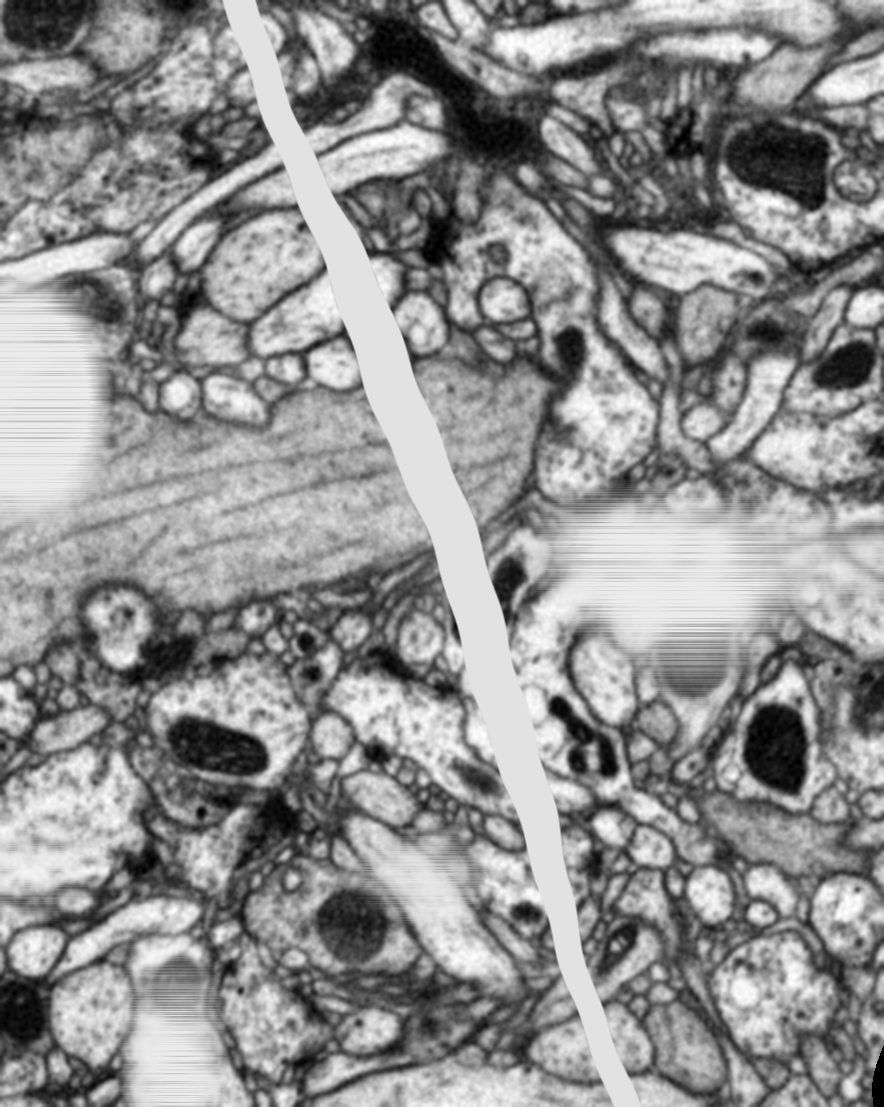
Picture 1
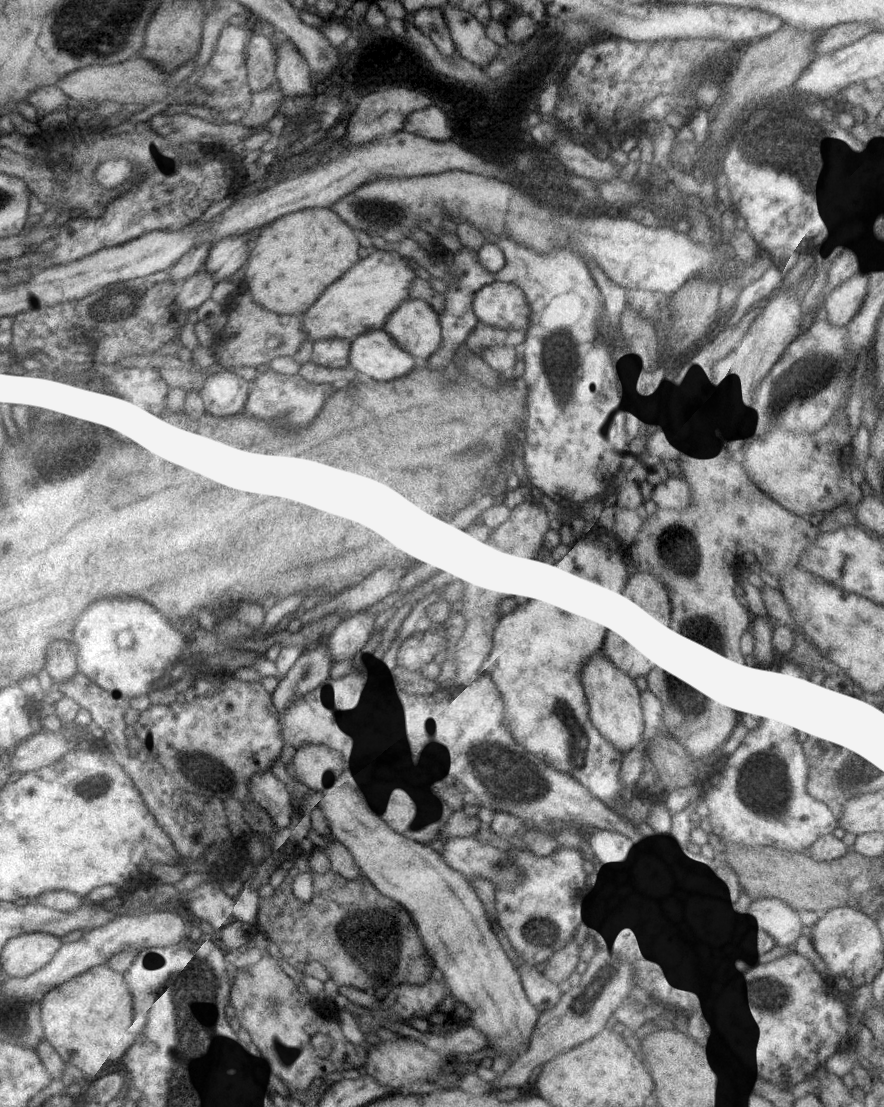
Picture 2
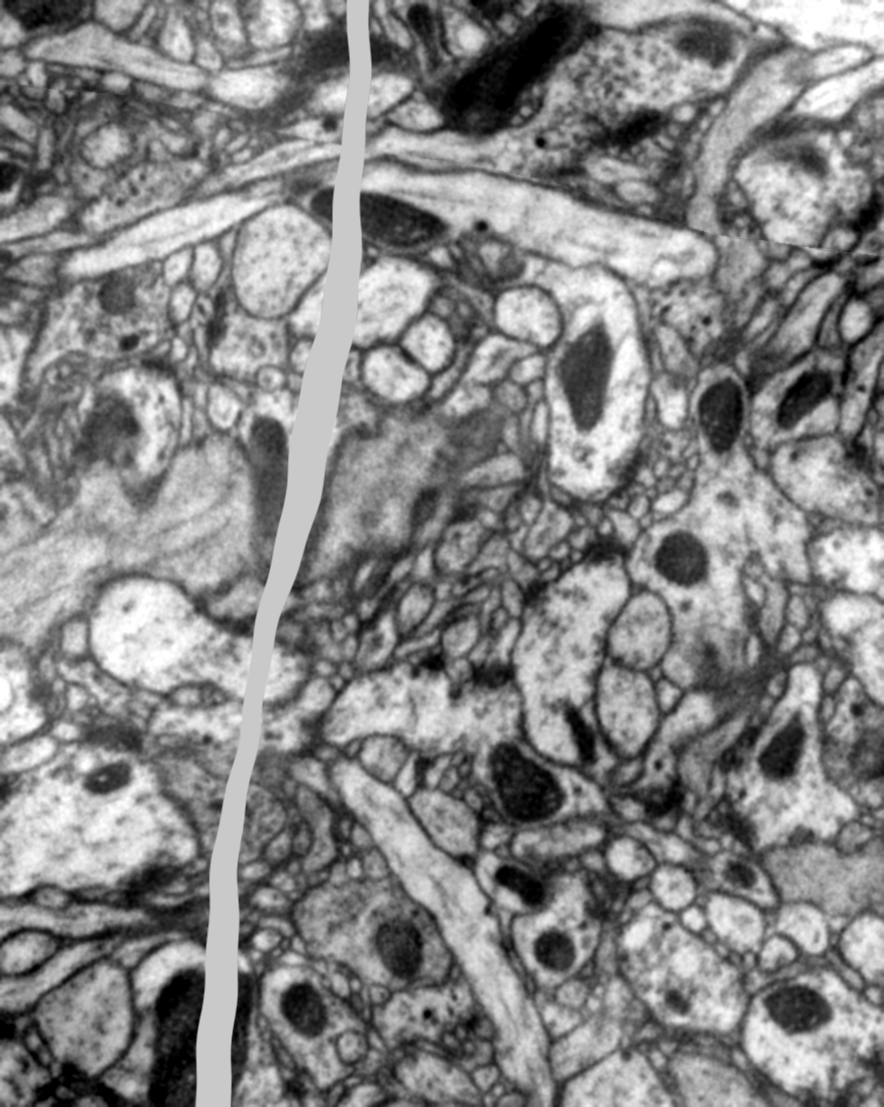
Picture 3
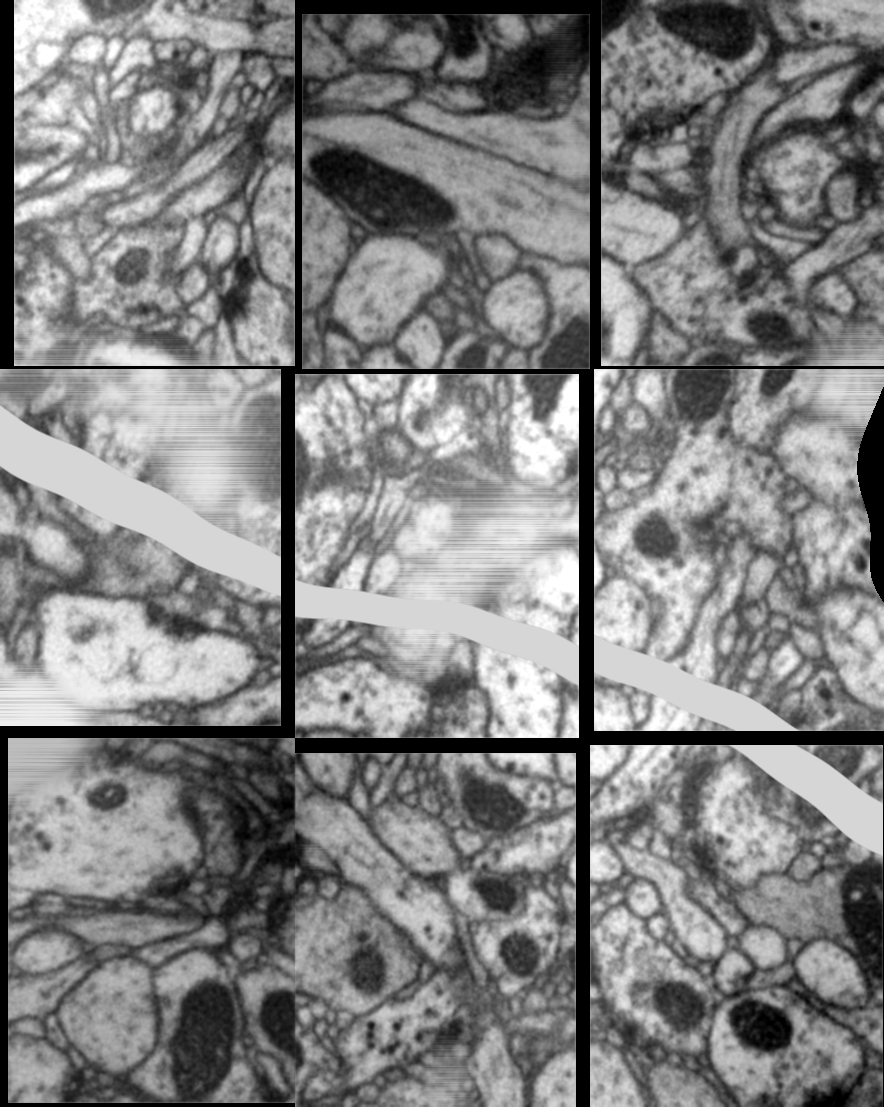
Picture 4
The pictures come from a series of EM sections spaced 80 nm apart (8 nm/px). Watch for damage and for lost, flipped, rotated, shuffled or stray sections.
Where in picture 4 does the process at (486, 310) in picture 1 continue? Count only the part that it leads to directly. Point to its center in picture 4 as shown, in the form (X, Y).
(519, 308)

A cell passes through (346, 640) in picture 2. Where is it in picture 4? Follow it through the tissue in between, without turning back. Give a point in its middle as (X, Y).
(385, 571)

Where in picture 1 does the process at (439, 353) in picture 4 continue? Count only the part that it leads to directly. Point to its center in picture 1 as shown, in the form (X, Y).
(425, 327)

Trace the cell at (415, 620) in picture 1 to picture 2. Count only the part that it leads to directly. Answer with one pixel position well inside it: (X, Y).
(418, 651)

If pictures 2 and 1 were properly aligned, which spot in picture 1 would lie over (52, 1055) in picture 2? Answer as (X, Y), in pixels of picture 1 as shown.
(61, 1051)

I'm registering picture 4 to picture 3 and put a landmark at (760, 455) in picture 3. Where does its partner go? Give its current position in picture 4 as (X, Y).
(746, 420)

